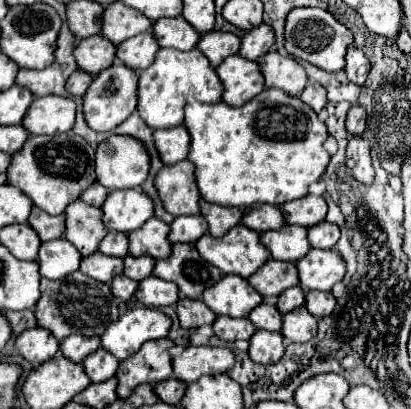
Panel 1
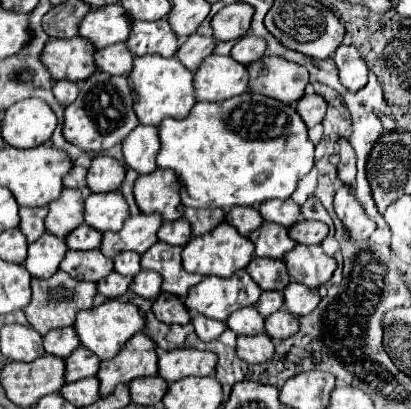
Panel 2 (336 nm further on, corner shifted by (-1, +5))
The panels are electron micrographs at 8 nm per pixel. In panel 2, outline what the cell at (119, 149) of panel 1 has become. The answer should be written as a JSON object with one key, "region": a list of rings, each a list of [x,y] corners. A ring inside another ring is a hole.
{"region":[[[96,155],[92,159],[92,165],[88,169],[88,187],[94,193],[106,193],[106,191],[118,191],[126,175],[126,167],[110,157],[110,155]]]}

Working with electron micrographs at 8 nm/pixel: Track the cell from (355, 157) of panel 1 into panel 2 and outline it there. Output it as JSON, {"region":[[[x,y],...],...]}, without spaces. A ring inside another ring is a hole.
{"region":[[[342,185],[334,197],[334,211],[342,223],[352,231],[354,239],[366,239],[374,233],[376,223],[366,215],[362,203],[356,199],[354,189]]]}

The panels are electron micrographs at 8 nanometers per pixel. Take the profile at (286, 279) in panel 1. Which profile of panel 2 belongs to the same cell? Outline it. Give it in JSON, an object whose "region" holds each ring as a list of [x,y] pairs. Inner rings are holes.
{"region":[[[254,257],[246,267],[246,271],[264,291],[282,291],[290,283],[290,277],[282,259]]]}

